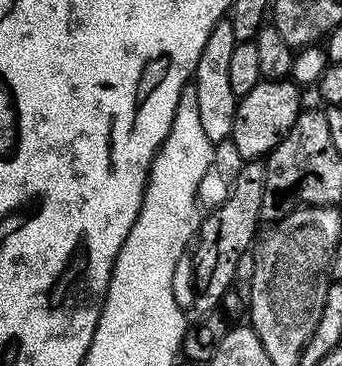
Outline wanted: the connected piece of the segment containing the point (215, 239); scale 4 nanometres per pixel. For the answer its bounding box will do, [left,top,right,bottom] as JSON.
[195,160,266,315]

